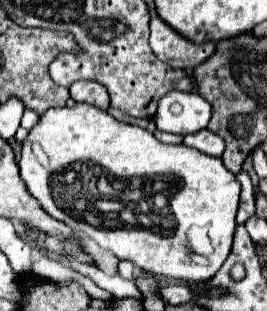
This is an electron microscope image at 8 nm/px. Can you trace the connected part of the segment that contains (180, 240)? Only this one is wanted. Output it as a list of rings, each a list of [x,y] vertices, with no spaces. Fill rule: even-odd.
[[[76,103],[74,107],[62,107],[62,109],[48,109],[40,121],[28,131],[26,139],[22,141],[22,153],[20,153],[20,179],[24,181],[28,193],[40,203],[40,207],[54,219],[70,225],[76,231],[82,231],[86,237],[96,241],[102,249],[112,251],[118,259],[128,259],[134,265],[142,267],[150,275],[162,275],[170,279],[190,281],[190,283],[204,283],[216,275],[216,271],[224,265],[224,261],[230,255],[234,229],[236,229],[236,211],[238,211],[238,197],[240,197],[240,183],[232,171],[228,171],[220,157],[210,157],[200,153],[198,149],[190,149],[186,145],[166,145],[160,143],[152,133],[148,133],[142,127],[128,125],[124,121],[114,119],[108,111],[98,109],[90,103]]]

